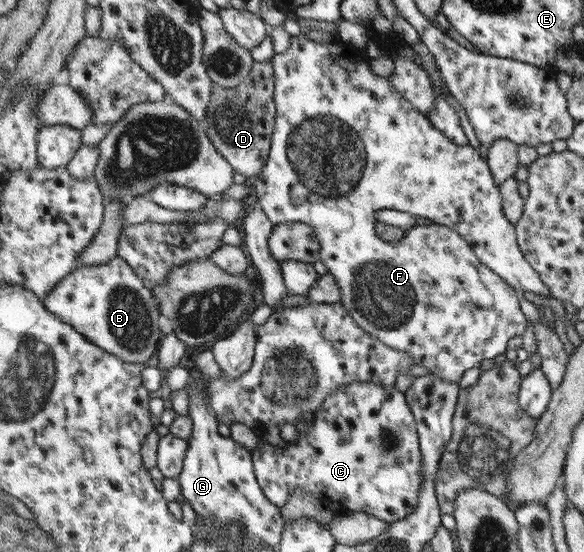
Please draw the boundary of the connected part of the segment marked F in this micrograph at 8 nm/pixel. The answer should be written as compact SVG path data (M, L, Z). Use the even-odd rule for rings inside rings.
M304 34L290 37L290 45L283 54L273 54L271 61L274 66L275 79L275 132L271 154L263 166L262 172L255 177L252 185L253 197L257 198L259 206L267 214L267 219L275 226L282 223L301 222L313 227L319 240L319 260L327 266L329 273L337 280L341 288L340 304L350 311L354 320L363 330L391 346L393 350L405 352L411 356L411 363L427 368L433 376L443 378L447 382L458 384L463 374L471 368L484 367L492 359L506 352L511 338L522 336L531 322L527 320L520 308L521 292L534 292L539 295L549 295L546 283L536 274L534 267L527 262L526 255L518 246L517 228L503 213L503 197L500 186L491 175L489 164L481 158L481 154L471 145L459 146L451 141L447 134L434 126L422 111L417 110L409 100L394 92L388 78L376 76L371 71L371 58L359 48L334 41L319 43ZM388 208L405 211L415 217L423 217L433 221L429 226L415 225L406 230L405 236L398 241L389 243L378 240L374 235L374 224L378 210Z

